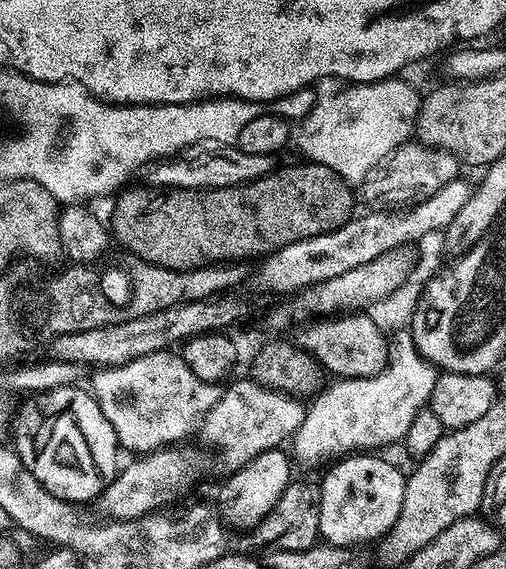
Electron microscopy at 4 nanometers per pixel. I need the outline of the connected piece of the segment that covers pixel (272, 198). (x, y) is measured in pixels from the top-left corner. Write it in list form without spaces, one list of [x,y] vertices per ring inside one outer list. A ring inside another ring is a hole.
[[[300,164],[274,168],[265,177],[235,187],[126,188],[113,205],[112,236],[136,260],[191,271],[208,265],[245,263],[248,257],[264,259],[287,243],[343,227],[355,213],[355,193],[349,182],[322,165]]]

